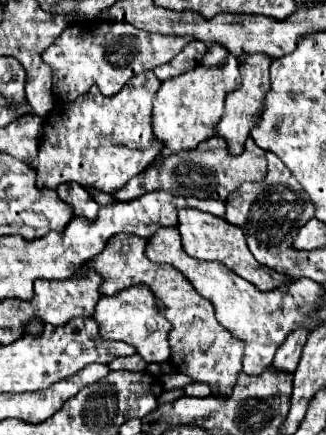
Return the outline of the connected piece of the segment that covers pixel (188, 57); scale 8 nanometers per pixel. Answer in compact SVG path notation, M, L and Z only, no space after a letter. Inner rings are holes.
M193 40L193 42L189 42L189 44L177 54L175 60L171 60L171 62L167 62L167 64L163 64L163 66L157 66L153 72L155 72L155 76L157 76L159 80L175 78L175 76L179 76L179 74L195 68L195 66L203 60L205 54L207 54L207 44Z

